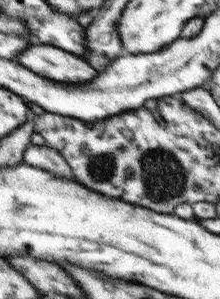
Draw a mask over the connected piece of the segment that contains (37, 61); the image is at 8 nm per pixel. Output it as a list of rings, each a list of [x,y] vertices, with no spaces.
[[[34,43],[20,53],[17,61],[43,77],[64,83],[88,84],[101,74],[87,58],[68,53],[60,46]]]

